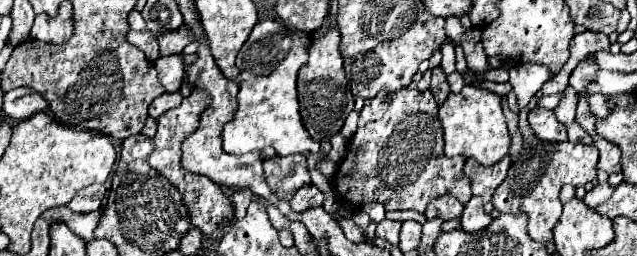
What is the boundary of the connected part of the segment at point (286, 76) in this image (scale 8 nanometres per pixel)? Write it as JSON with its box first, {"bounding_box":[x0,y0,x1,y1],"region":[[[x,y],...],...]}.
{"bounding_box":[222,21,320,157],"region":[[[260,21],[254,25],[236,57],[236,65],[240,69],[238,113],[234,121],[226,123],[222,133],[226,153],[244,155],[266,147],[272,147],[280,157],[304,151],[320,153],[320,143],[306,137],[298,111],[296,79],[298,69],[306,65],[306,57],[308,47],[296,29],[290,29],[280,21]]]}

